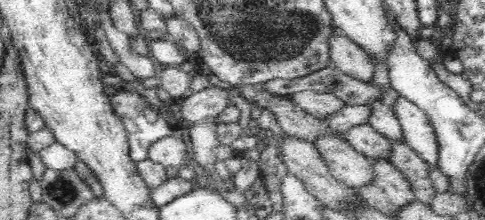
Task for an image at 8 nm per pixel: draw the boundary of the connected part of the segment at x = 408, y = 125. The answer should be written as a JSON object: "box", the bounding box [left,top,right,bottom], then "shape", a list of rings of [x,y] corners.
{"box":[392,95,437,168],"shape":[[[400,95],[392,110],[401,124],[403,141],[427,161],[428,166],[436,168],[437,136],[427,114],[411,100]]]}

